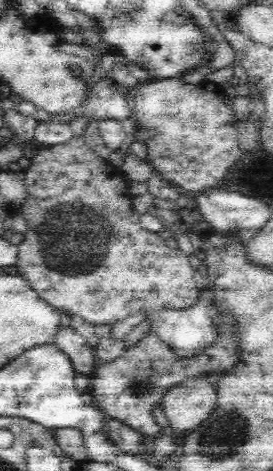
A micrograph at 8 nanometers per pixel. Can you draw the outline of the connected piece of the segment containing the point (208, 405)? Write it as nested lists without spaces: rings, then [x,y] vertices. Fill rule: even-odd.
[[[206,377],[186,379],[171,387],[160,404],[174,436],[182,437],[214,413],[218,390]]]

